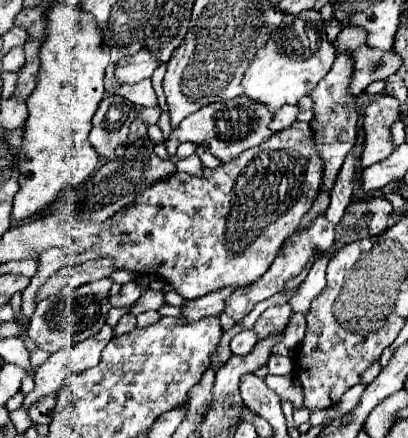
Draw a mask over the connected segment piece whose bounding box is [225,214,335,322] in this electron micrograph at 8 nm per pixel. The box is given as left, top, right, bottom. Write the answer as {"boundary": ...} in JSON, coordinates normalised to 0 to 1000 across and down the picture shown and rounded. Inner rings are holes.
{"boundary":[[[782,489],[782,498],[767,498],[762,511],[743,525],[728,525],[713,543],[703,543],[703,553],[689,562],[674,598],[664,603],[664,612],[625,644],[615,648],[610,658],[596,658],[596,662],[581,662],[561,685],[556,685],[556,699],[551,699],[551,712],[581,735],[591,731],[600,717],[615,712],[615,703],[640,689],[640,685],[654,685],[659,676],[679,671],[713,635],[733,630],[738,616],[752,607],[752,598],[777,580],[777,575],[797,575],[816,562],[821,553],[821,516],[797,498],[797,489]]]}

